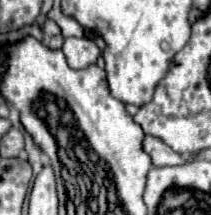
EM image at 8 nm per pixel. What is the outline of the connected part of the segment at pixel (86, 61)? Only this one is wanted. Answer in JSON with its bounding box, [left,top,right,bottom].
[63,38,99,68]

